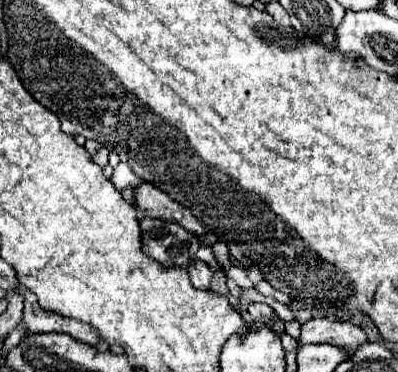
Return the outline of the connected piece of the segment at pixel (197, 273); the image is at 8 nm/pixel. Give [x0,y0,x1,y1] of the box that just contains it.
[187,259,213,289]

